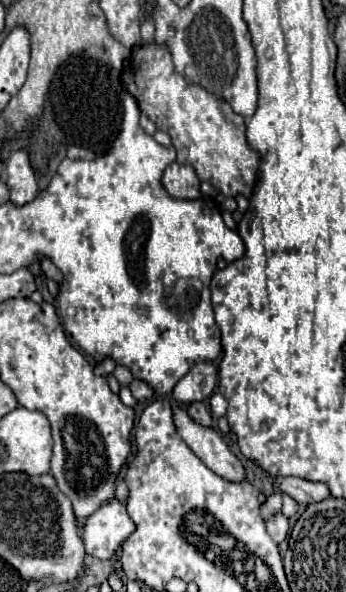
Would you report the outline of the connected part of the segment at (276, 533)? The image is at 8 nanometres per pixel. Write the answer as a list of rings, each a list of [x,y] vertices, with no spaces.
[[[276,513],[272,515],[270,519],[266,519],[266,531],[268,535],[272,537],[274,543],[282,543],[290,531],[290,523],[288,523],[288,517],[282,515],[282,513]]]

